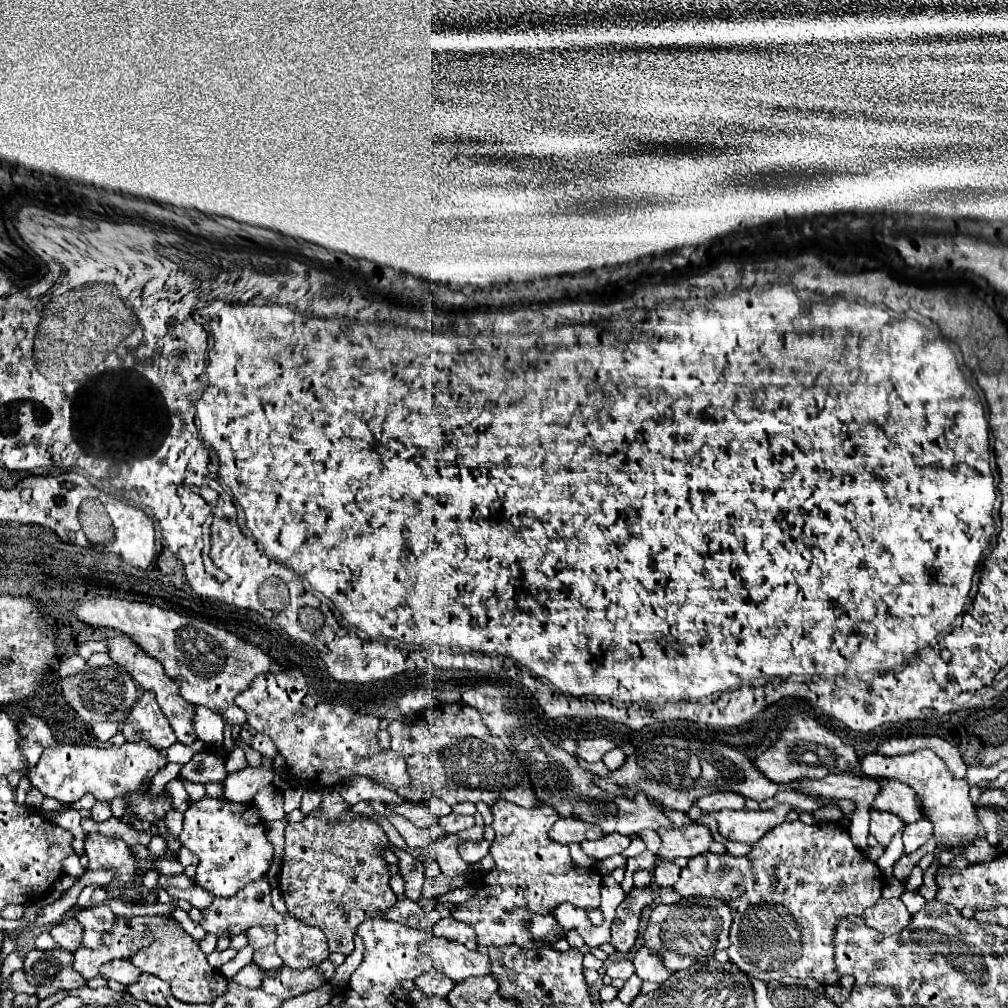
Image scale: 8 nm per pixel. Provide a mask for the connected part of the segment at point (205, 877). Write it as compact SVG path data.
M206 796L200 802L192 802L184 812L180 840L184 848L200 858L196 884L212 892L216 898L230 898L248 882L266 876L274 854L274 848L266 838L264 820L257 808L252 803L240 805L223 797Z

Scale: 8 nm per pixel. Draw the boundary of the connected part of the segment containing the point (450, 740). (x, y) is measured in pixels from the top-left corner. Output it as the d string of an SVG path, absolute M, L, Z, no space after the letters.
M454 702L454 704L436 704L430 706L424 716L416 718L414 724L406 724L402 720L392 720L388 726L388 732L392 736L392 750L396 750L408 766L410 784L408 788L398 788L396 794L402 796L406 802L428 802L430 798L442 798L450 806L458 802L486 802L496 804L498 800L508 800L524 808L538 808L542 802L536 798L532 782L528 776L524 776L522 762L496 738L488 732L488 728L480 722L480 714L476 708Z

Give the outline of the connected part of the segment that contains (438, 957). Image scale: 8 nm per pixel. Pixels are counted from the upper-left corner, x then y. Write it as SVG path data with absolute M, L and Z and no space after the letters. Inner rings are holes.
M432 936L426 942L426 952L432 956L434 968L440 970L444 976L452 978L454 984L460 984L472 976L492 974L490 958L486 954L470 952L458 942Z

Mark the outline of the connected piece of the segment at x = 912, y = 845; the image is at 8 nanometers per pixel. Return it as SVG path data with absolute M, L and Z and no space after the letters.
M925 818L904 828L904 850L906 850L906 854L918 850L928 840L930 840L930 822Z

